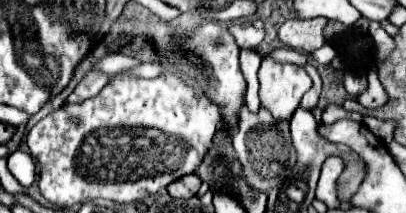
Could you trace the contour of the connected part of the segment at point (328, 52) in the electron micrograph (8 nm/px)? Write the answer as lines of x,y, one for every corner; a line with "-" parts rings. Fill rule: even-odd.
326,43
324,47
320,47
320,49
312,51
312,53
310,53
310,57
312,57
316,63
320,63
320,65
330,65
330,63
332,63
332,59
336,57
336,49
334,49
330,43

